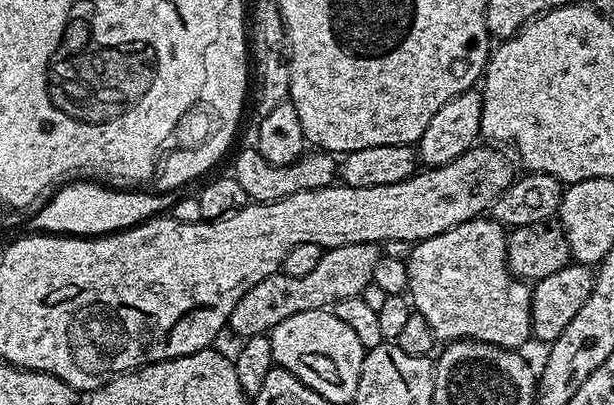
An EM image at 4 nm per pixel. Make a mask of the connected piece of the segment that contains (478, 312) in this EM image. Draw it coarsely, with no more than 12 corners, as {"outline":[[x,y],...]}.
{"outline":[[480,215],[419,241],[409,290],[441,341],[530,330],[508,236]]}

